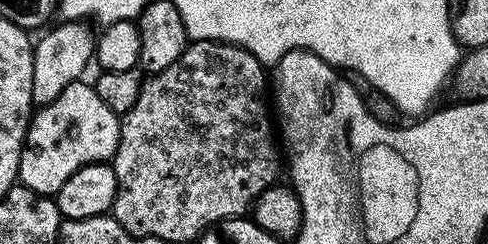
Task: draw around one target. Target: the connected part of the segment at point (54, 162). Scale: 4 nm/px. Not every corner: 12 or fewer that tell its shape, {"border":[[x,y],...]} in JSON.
{"border":[[90,82],[34,112],[18,182],[55,196],[114,160],[120,116]]}

